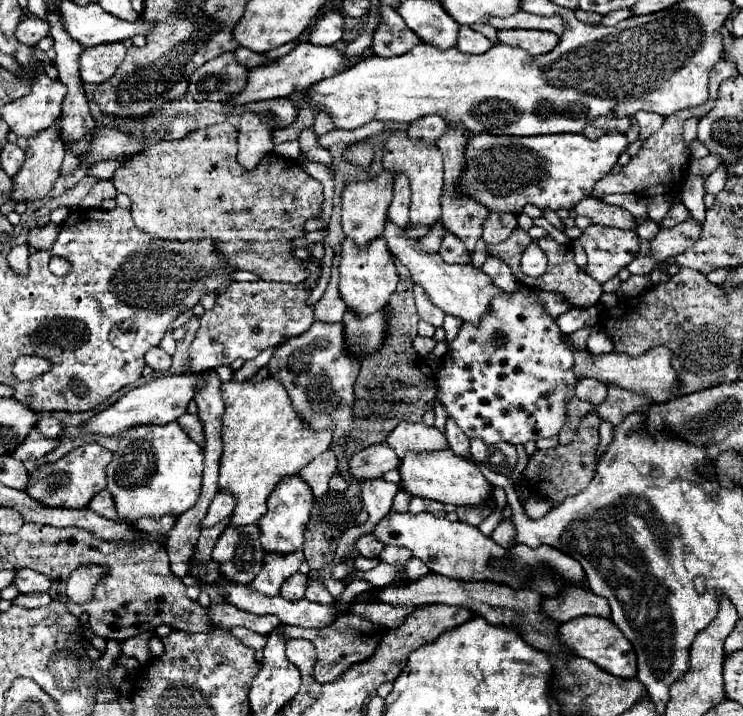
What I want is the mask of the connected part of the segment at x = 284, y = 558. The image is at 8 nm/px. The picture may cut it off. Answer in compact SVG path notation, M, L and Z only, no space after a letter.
M302 551L294 553L266 553L264 567L256 575L256 579L248 585L250 591L274 597L280 591L280 585L294 573L298 573L300 565L304 561Z

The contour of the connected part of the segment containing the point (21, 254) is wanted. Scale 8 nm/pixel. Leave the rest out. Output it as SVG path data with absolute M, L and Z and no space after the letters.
M26 243L12 247L12 251L8 253L10 267L16 269L16 273L26 275L26 271L28 271L28 255L30 255L30 253L28 253L28 245L26 245Z

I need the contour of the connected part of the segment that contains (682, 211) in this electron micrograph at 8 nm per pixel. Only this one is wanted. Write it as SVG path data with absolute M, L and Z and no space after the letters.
M676 201L676 203L672 203L672 207L670 207L670 211L668 211L662 227L674 227L674 225L686 221L688 217L690 217L690 211L684 207L684 203Z

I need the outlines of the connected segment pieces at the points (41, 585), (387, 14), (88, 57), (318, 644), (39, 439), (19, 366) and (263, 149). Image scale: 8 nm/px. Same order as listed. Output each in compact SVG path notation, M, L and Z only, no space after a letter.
M28 568L16 571L14 585L18 587L20 593L36 593L36 591L48 591L50 589L46 575L40 575L40 573Z
M388 5L380 7L380 25L374 31L372 47L380 57L396 57L408 53L412 47L420 45L420 37L406 27L398 11Z
M102 43L96 47L86 47L80 53L80 77L84 83L104 83L114 75L116 67L126 55L124 43Z
M344 613L340 615L334 623L330 623L328 627L320 627L320 629L304 629L304 627L284 627L284 635L288 635L288 639L300 637L300 639L308 639L314 643L316 653L318 653L318 661L314 667L314 677L320 683L330 683L334 679L338 679L348 667L352 667L354 663L360 663L364 659L368 659L380 637L386 631L380 631L378 627L372 627L370 623L364 623L364 619L356 619L356 615Z
M32 431L32 435L28 435L20 447L16 447L10 457L18 459L18 461L28 461L28 459L40 459L46 453L50 453L52 449L56 449L60 445L58 439L46 439L42 437L38 431Z
M20 357L14 365L14 375L22 381L30 381L34 377L40 377L42 373L50 371L52 363L42 357Z
M244 113L238 129L238 161L246 171L256 169L260 159L274 149L272 131L264 127L258 113Z

